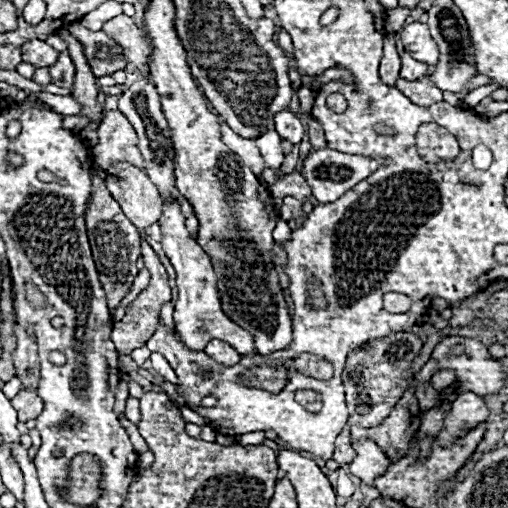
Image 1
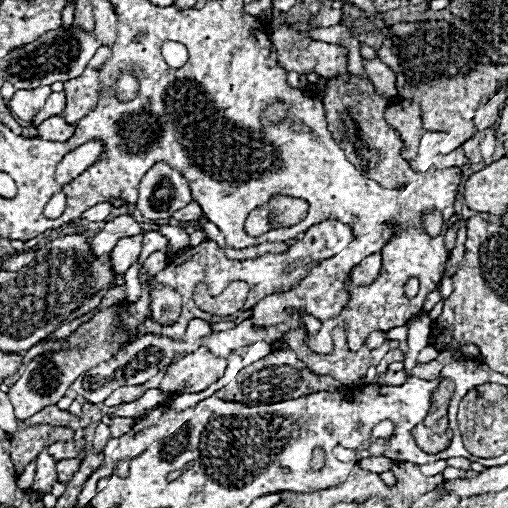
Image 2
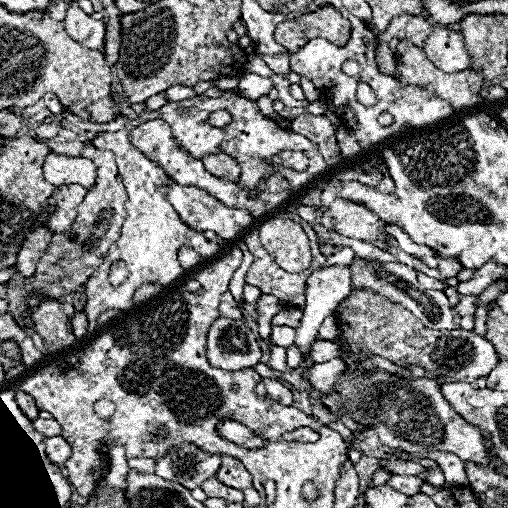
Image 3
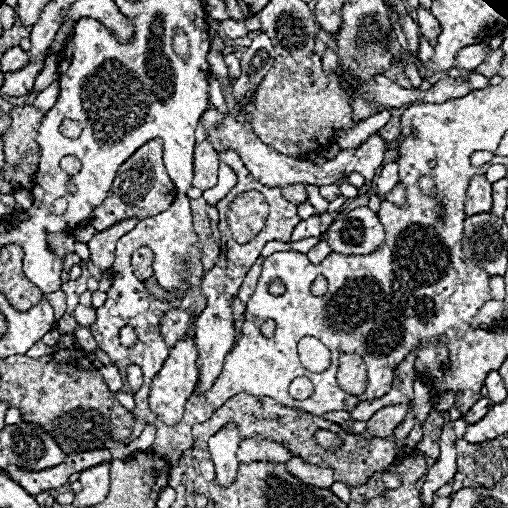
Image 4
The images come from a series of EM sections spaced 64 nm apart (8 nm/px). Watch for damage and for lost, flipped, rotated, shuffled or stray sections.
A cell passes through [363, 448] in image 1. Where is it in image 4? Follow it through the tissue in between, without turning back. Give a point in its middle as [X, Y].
[224, 444]

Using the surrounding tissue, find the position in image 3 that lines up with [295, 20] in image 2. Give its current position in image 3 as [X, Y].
[28, 355]

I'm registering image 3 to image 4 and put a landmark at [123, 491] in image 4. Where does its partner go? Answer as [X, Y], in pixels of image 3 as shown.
[74, 61]

